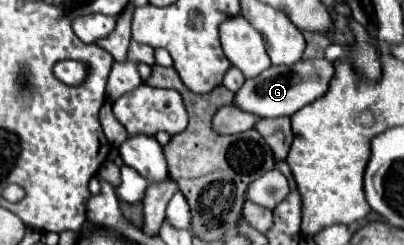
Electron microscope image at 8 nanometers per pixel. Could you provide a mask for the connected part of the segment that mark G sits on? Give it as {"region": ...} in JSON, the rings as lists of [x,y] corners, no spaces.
{"region":[[[306,58],[298,60],[296,64],[288,66],[270,66],[258,78],[246,80],[244,86],[236,92],[234,104],[242,110],[258,114],[262,118],[278,118],[278,116],[292,116],[306,104],[322,98],[328,90],[330,80],[334,78],[334,64],[326,58]]]}

